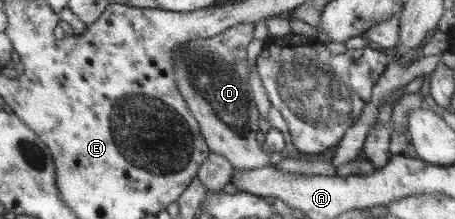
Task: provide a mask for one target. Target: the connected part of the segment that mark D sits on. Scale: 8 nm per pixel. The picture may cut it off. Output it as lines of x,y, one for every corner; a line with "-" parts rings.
242,23
214,37
188,40
172,52
175,87
183,95
188,109
199,123
210,152
221,154
240,170
263,168
275,159
257,140
260,112
256,109
253,98
247,64
247,46
255,38
255,28
253,23

